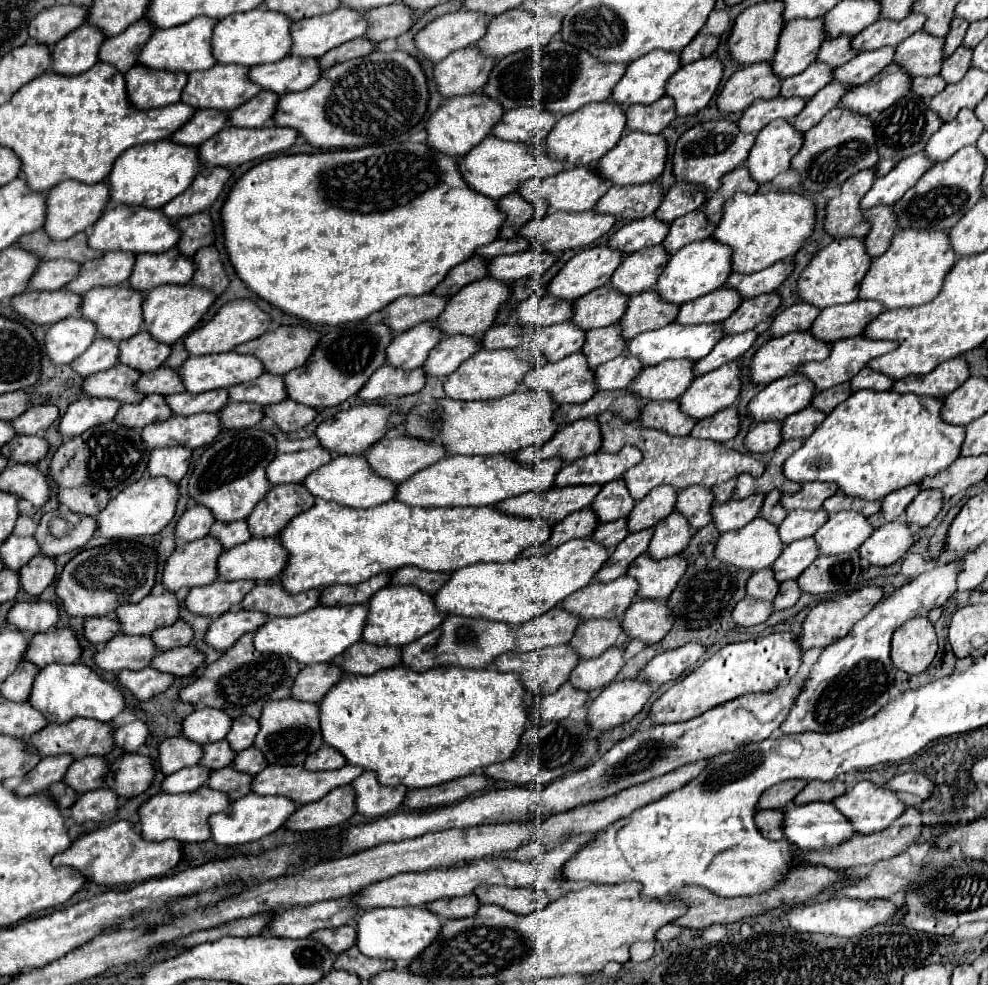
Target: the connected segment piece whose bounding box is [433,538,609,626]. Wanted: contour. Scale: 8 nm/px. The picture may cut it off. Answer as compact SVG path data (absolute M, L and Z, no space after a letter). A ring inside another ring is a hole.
M581 538L555 548L547 556L531 556L505 564L471 564L463 570L457 570L439 588L433 600L445 616L455 614L519 626L549 612L569 594L587 586L607 558L609 552L603 546L591 542L589 538Z

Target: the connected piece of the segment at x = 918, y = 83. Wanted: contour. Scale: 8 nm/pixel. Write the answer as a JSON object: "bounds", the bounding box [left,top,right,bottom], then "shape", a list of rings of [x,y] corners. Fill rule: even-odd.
{"bounds":[911,76,947,98],"shape":[[[931,76],[931,78],[913,78],[911,80],[911,92],[917,94],[919,98],[933,98],[935,94],[939,94],[947,84],[939,78],[939,76]]]}

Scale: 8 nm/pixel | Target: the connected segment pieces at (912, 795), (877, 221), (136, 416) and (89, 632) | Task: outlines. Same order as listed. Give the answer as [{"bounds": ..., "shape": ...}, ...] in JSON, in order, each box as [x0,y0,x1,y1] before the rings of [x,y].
[{"bounds":[887,772,939,807],"shape":[[[905,772],[905,774],[891,778],[887,786],[891,786],[891,790],[899,794],[899,798],[907,804],[907,807],[913,807],[927,801],[937,790],[939,784],[935,784],[933,780],[929,780],[923,774]]]},{"bounds":[863,206,895,258],"shape":[[[875,206],[863,212],[865,220],[871,226],[871,232],[863,238],[867,254],[871,258],[883,254],[895,234],[895,216],[891,214],[891,206]]]},{"bounds":[115,394,171,428],"shape":[[[151,394],[145,396],[139,404],[123,404],[115,416],[115,422],[127,428],[143,428],[151,422],[163,422],[171,418],[169,406],[163,402],[163,396]]]},{"bounds":[83,618,119,646],"shape":[[[87,618],[83,624],[83,636],[89,644],[99,646],[105,644],[107,640],[111,640],[115,634],[119,632],[119,624],[115,622],[115,618]]]}]

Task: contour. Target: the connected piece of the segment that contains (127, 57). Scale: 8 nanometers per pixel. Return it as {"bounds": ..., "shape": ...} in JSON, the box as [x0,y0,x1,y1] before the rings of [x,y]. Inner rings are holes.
{"bounds":[99,20,153,74],"shape":[[[139,20],[119,36],[107,38],[99,48],[99,60],[115,66],[121,74],[125,74],[135,64],[135,58],[139,56],[143,42],[147,42],[151,34],[153,28],[149,26],[149,22]]]}

